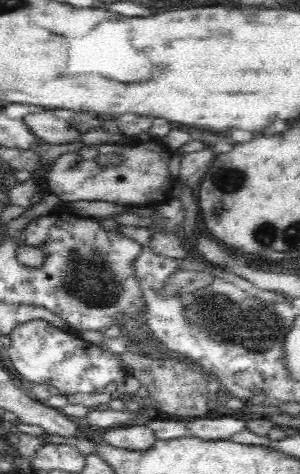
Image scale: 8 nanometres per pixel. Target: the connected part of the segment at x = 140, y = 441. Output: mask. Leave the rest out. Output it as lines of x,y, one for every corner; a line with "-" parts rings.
145,425
107,428
101,436
103,437
102,441
106,442
110,447
133,452
146,451
157,440
154,432

